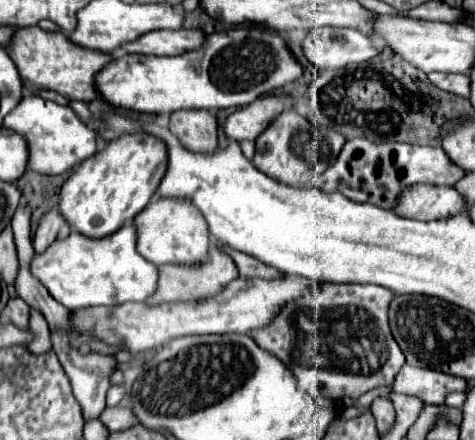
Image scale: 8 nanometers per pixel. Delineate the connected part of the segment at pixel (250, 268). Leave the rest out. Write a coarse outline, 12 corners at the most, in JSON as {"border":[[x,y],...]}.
{"border":[[220,246],[236,262],[240,276],[282,276],[264,262]]}

